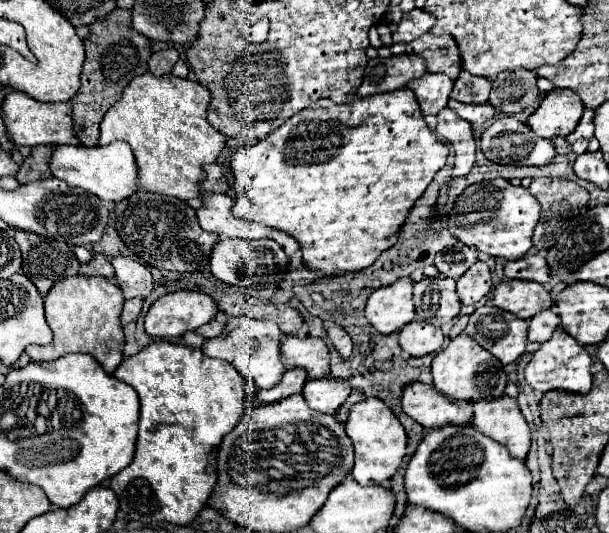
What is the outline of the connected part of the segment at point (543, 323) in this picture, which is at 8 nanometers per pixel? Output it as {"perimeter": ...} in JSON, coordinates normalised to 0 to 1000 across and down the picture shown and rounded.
{"perimeter":[[[903,580],[883,587],[880,595],[867,598],[867,640],[880,640],[880,644],[900,640],[916,610],[920,610],[920,595]]]}

